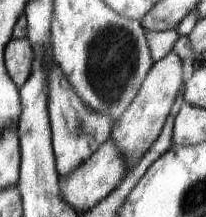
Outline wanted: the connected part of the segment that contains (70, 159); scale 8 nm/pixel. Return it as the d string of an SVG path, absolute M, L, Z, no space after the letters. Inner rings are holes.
M45 55L45 65L49 65L52 147L55 150L59 177L65 179L67 175L71 175L81 163L87 161L109 139L113 123L111 123L109 115L89 109L79 99L79 95L69 85L69 79L61 73L61 69L59 69L59 65L54 59Z

